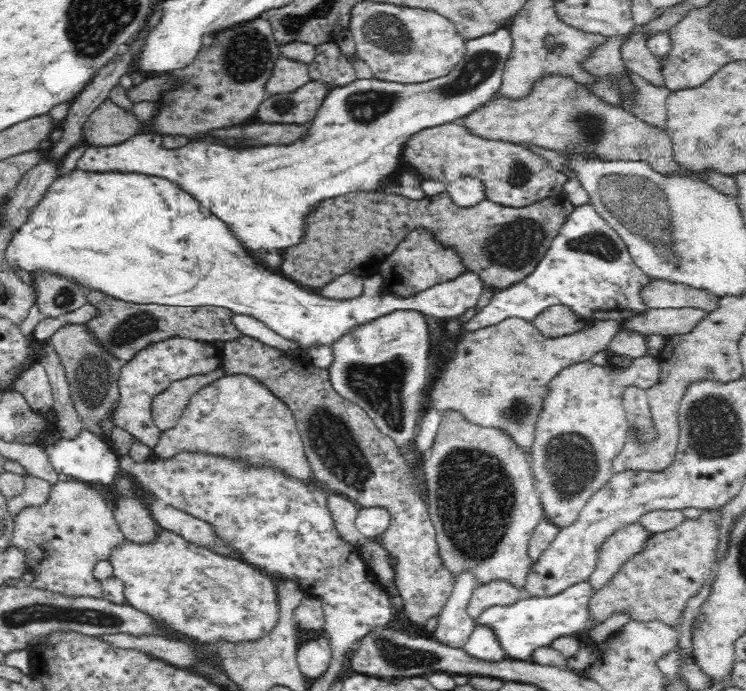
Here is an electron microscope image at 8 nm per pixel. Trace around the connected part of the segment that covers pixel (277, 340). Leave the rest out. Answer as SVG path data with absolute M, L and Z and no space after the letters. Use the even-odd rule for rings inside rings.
M234 313L232 323L234 323L234 326L241 332L242 336L252 338L264 345L273 346L273 348L278 351L278 354L297 348L295 342L286 340L286 338L270 330L262 322L256 321L256 318Z

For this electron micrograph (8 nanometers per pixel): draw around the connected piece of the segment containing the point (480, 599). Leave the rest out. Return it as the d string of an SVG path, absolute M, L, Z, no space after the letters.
M493 580L474 588L466 613L477 619L490 606L510 606L524 596L523 592L504 580Z

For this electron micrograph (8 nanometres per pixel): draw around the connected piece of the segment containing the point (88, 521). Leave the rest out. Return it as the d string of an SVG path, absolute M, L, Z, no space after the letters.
M59 481L52 486L44 506L25 508L14 516L11 546L26 551L26 573L37 572L37 589L66 597L104 599L101 581L93 578L97 562L109 560L112 550L125 540L115 510L98 490L85 482Z

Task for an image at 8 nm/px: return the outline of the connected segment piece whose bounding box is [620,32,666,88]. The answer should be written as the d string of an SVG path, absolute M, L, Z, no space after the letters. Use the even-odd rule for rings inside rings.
M641 32L629 33L625 44L620 48L622 60L627 68L637 76L645 78L654 86L666 88L664 75L661 71L661 59L651 53L647 47L647 40L646 35Z

